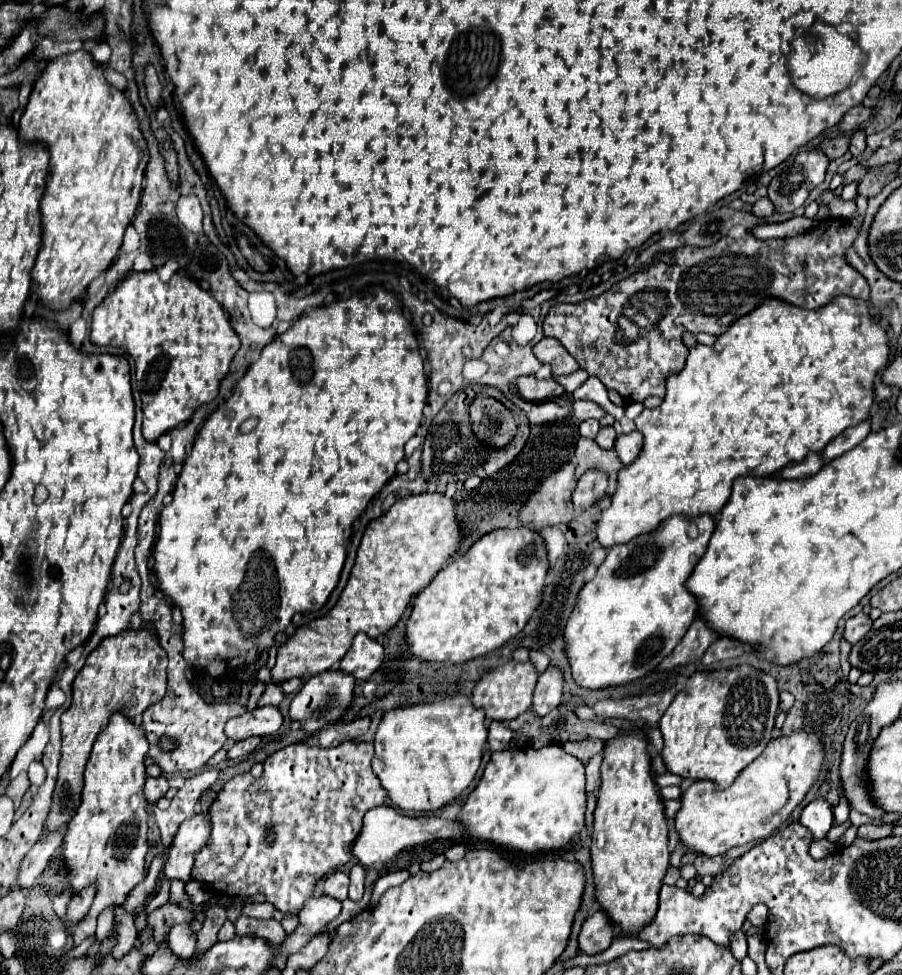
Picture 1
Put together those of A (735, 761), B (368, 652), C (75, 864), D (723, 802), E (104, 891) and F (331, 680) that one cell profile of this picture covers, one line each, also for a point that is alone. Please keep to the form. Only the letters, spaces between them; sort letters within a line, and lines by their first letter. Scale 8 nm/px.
A
B
C E
D
F

